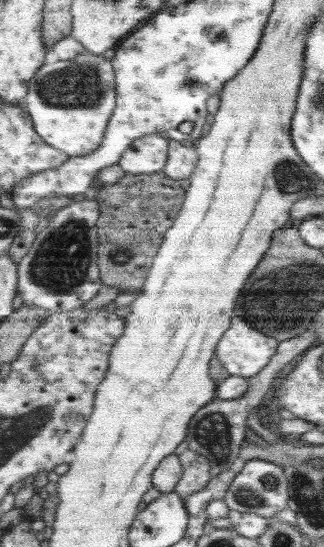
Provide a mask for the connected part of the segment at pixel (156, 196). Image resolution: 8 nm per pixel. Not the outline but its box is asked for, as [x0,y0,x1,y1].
[95,171,185,293]

